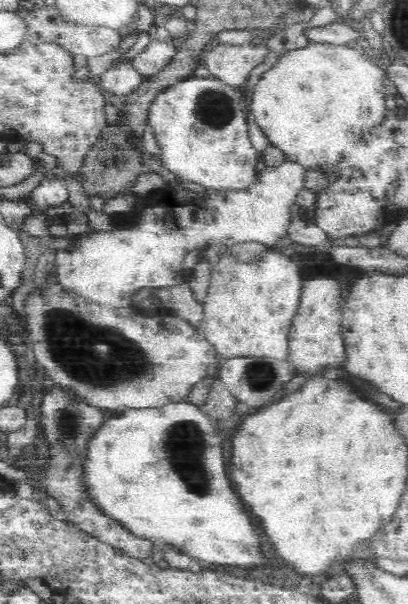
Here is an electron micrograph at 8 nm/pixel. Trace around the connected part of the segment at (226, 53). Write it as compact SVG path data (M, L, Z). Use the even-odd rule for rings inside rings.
M254 42L240 47L217 45L204 54L202 63L216 79L242 90L250 71L266 56L266 48L260 44Z

